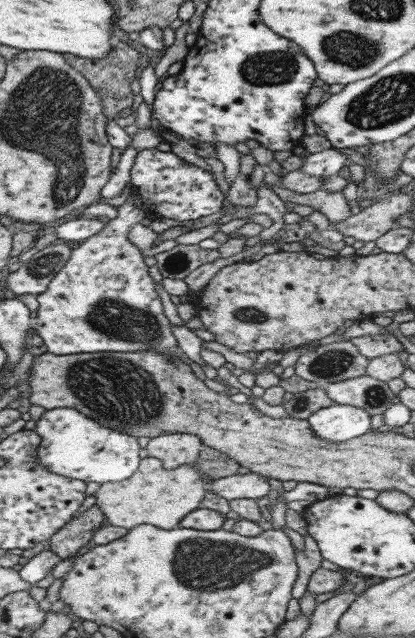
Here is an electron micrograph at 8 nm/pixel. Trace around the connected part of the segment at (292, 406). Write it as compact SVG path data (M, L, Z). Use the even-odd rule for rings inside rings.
M316 387L315 389L308 389L293 394L292 398L283 402L282 406L288 416L297 419L307 419L310 414L314 414L321 408L332 406L334 403L334 399L328 397L325 389Z

